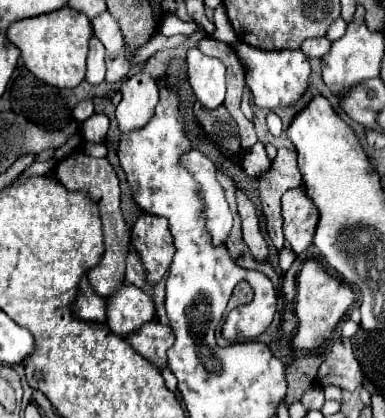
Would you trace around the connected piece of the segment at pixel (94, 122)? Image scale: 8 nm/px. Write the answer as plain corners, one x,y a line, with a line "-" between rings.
94,113
90,119
82,123
82,137
88,143
102,143
108,131
108,117
102,113

